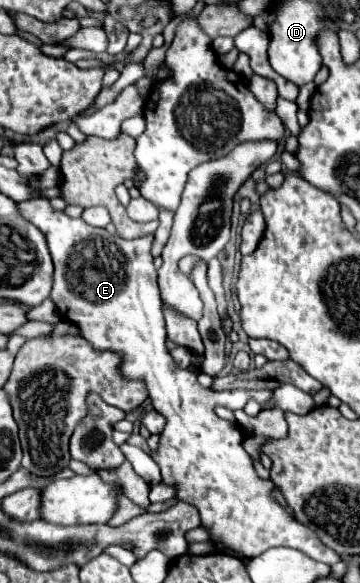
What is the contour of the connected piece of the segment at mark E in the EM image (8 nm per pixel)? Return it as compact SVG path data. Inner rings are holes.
M43 197L33 199L33 203L19 203L17 207L21 215L27 221L31 221L37 229L41 229L41 233L47 239L49 253L55 265L51 299L57 305L63 319L67 321L71 319L81 329L81 335L87 341L91 341L97 349L119 351L119 355L123 357L121 371L125 377L141 379L147 383L155 411L159 411L165 417L165 427L159 435L159 451L153 453L157 455L153 459L161 467L163 483L177 483L177 499L191 503L199 509L201 523L211 531L211 539L221 541L235 551L241 551L245 557L257 557L271 547L291 547L327 565L337 563L341 557L335 551L329 551L329 547L325 547L317 539L317 535L309 531L309 527L297 523L297 519L293 519L293 515L287 509L283 509L271 499L273 483L261 479L255 473L253 459L243 449L243 441L245 441L243 429L237 423L219 419L213 411L215 405L245 405L251 399L257 401L257 395L253 395L253 391L207 391L199 385L195 373L177 367L177 363L173 361L165 345L167 335L165 335L161 299L157 291L157 269L149 253L153 235L125 241L119 235L109 235L105 229L87 225L81 217L73 219L63 211L53 209L51 203Z

